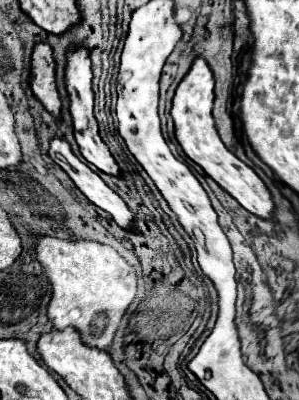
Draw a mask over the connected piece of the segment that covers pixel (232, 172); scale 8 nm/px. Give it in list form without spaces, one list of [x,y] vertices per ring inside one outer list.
[[[195,57],[189,73],[181,79],[175,97],[173,97],[173,107],[171,107],[171,117],[175,121],[175,137],[179,141],[179,145],[183,147],[185,155],[195,161],[215,183],[219,183],[229,195],[233,195],[239,205],[243,205],[247,211],[255,213],[257,217],[271,217],[273,213],[273,201],[271,195],[265,187],[265,183],[259,179],[259,175],[245,165],[241,159],[237,159],[219,139],[217,129],[215,129],[215,121],[211,115],[213,109],[213,73],[207,65],[207,61],[203,57]]]

